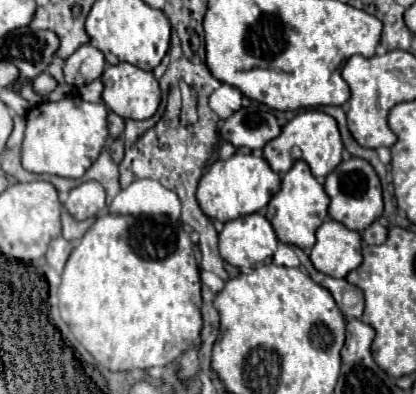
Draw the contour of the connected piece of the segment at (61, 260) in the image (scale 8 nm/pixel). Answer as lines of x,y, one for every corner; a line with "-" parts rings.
56,237
56,239
50,243
48,253
46,253
48,265
50,265
54,271
62,273
68,257
70,257
70,253
72,253
72,247
74,247
74,243
68,243
64,237

